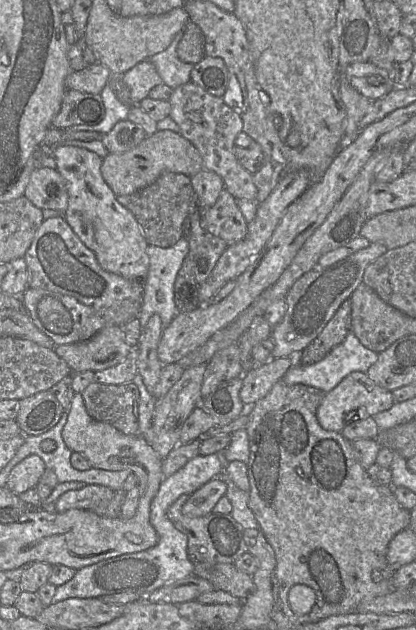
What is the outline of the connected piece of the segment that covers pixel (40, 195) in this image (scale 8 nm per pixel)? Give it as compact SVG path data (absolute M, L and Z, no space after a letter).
M36 167L31 173L24 197L37 208L56 210L63 215L69 196L66 182L56 169Z

